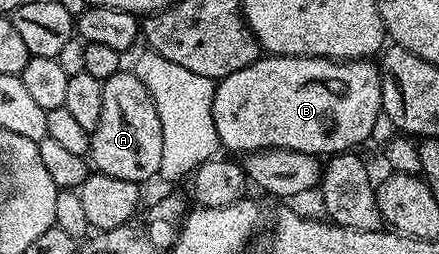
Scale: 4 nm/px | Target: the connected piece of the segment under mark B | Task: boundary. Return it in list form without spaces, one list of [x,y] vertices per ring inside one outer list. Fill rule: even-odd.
[[[265,54],[251,66],[243,66],[243,70],[235,70],[235,74],[227,74],[222,80],[216,81],[213,90],[213,117],[217,137],[221,139],[221,148],[226,153],[248,154],[250,152],[263,152],[267,148],[286,148],[303,154],[311,154],[318,158],[336,156],[338,152],[348,152],[356,149],[356,144],[361,144],[372,137],[375,122],[382,116],[381,111],[381,70],[372,59],[368,60],[328,60],[318,56],[275,56]]]

